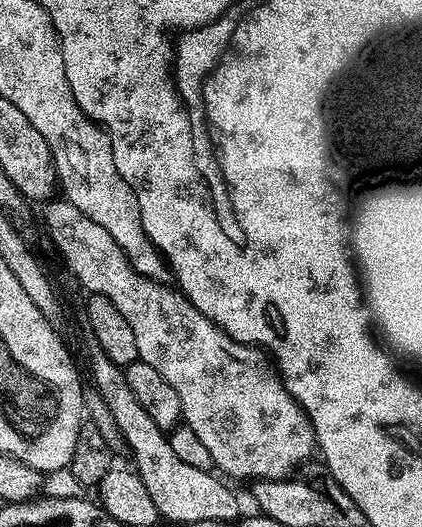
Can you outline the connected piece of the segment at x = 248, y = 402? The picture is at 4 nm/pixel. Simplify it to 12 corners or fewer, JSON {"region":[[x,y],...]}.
{"region":[[67,198],[48,238],[229,479],[286,478],[314,428],[265,351],[143,278]]}

